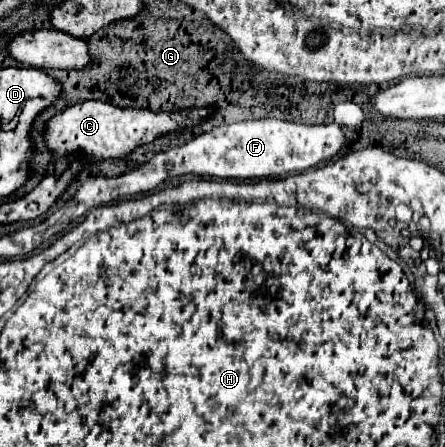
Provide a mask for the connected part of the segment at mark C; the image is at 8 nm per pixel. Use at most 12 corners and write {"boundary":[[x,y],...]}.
{"boundary":[[83,101],[45,123],[53,157],[125,157],[211,115]]}

